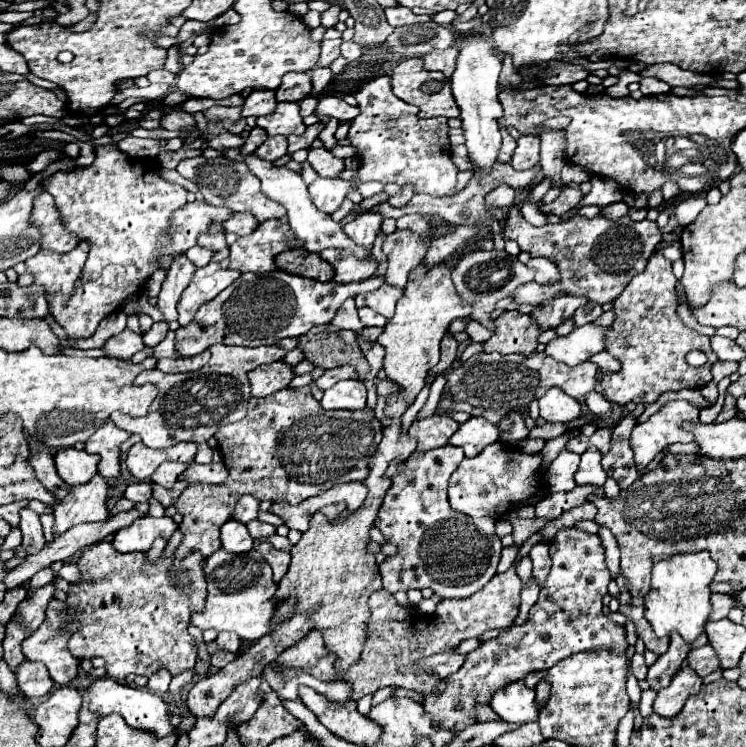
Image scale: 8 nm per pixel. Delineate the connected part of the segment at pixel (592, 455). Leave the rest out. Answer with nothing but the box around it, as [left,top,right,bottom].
[575,449,607,485]

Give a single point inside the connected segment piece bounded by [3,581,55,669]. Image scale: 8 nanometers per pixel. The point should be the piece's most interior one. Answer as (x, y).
(30, 614)

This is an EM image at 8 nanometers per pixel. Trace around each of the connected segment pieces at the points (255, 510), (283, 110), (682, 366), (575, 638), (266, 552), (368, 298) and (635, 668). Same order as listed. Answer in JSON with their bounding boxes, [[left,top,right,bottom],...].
[[233,495,259,525],[257,103,305,135],[601,251,719,405],[423,529,627,731],[257,541,289,583],[355,283,403,319],[631,653,647,679]]

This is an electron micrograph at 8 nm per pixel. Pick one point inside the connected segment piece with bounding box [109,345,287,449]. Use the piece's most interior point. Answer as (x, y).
(189, 406)

